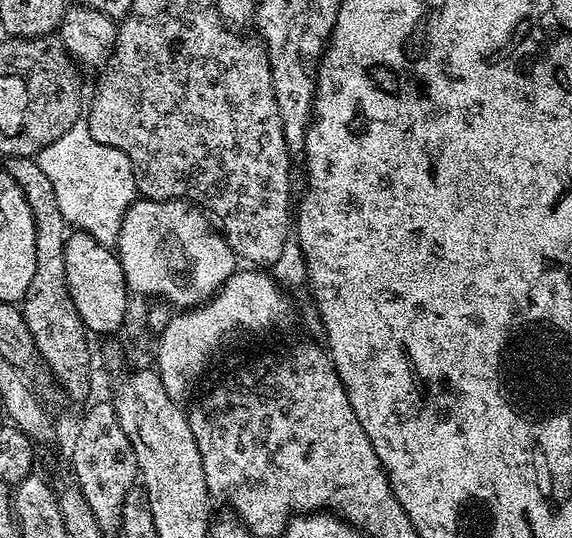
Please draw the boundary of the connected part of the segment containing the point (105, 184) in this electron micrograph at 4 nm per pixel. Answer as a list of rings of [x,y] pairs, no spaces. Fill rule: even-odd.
[[[81,122],[66,130],[58,142],[50,142],[35,157],[35,162],[42,166],[42,174],[50,178],[54,198],[58,198],[58,210],[69,225],[74,224],[75,229],[88,232],[109,246],[119,241],[122,218],[138,198],[136,172],[122,150],[98,142],[87,123]]]

